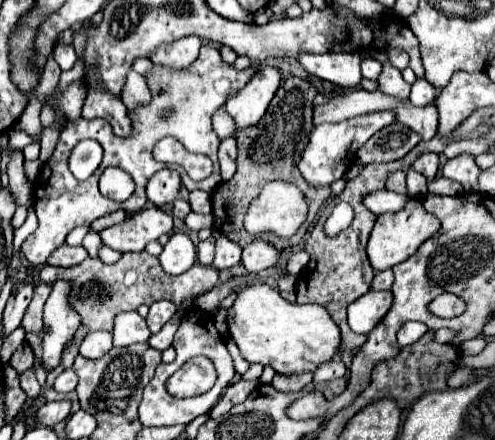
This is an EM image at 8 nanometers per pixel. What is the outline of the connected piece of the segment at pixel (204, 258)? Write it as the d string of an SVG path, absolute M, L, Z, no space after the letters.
M209 237L209 239L205 239L205 241L201 241L201 243L197 245L197 261L199 261L201 265L211 265L211 263L213 263L211 249L213 249L213 253L215 253L215 239L213 239L213 237Z

